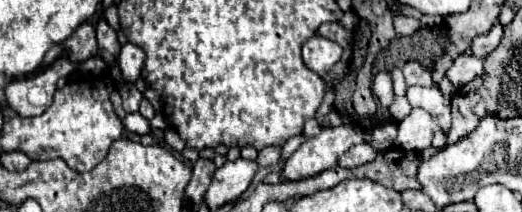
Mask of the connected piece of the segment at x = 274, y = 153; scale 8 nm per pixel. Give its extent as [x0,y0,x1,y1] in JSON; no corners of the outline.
[257,146,279,166]

